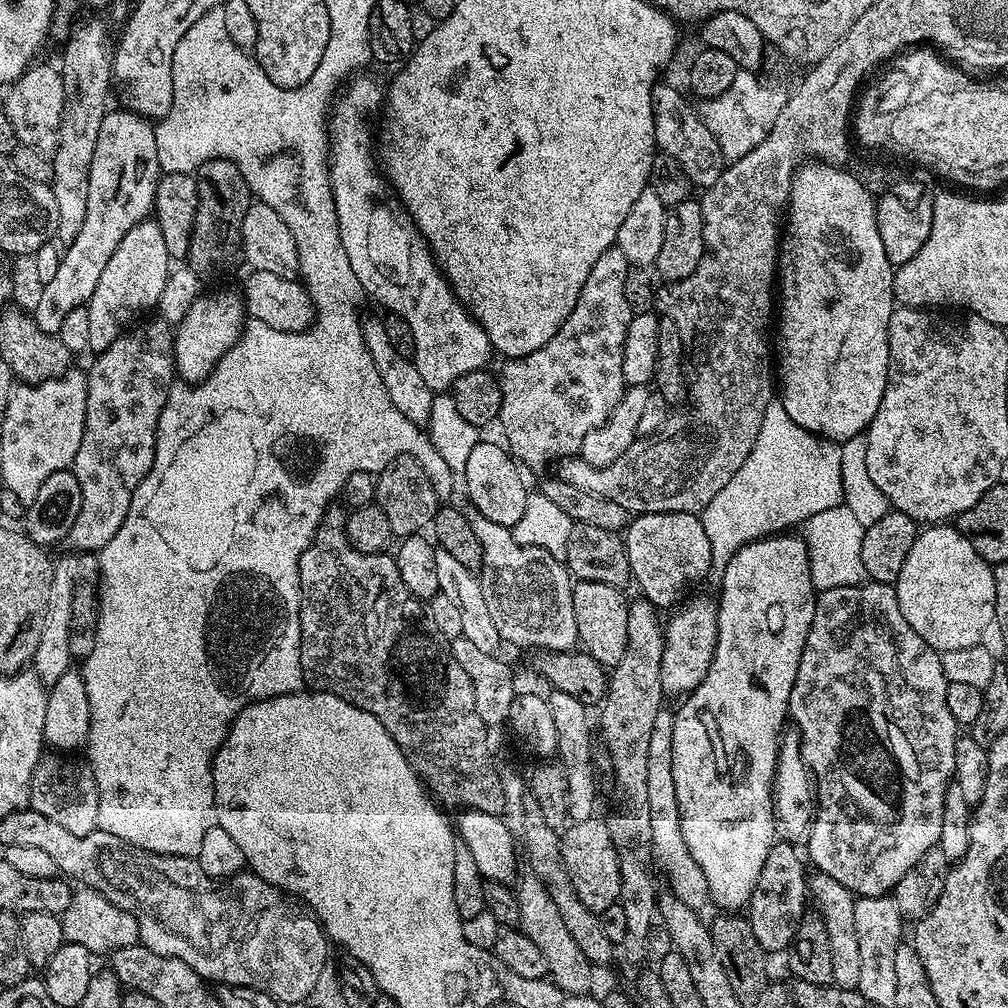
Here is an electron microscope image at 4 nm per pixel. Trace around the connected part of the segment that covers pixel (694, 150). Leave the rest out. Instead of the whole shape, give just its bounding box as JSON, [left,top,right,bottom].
[652,82,726,190]

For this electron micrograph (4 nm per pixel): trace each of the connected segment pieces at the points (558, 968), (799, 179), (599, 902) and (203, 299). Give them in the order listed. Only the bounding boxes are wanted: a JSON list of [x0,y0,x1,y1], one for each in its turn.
[[514,874,594,996],[778,162,894,442],[560,815,622,914],[174,288,246,385]]

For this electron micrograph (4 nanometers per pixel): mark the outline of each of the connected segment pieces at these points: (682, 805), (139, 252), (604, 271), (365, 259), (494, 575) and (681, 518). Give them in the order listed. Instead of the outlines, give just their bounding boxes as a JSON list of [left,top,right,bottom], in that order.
[[674,534,817,910],[86,220,171,353],[498,246,634,468],[326,74,494,394],[471,514,579,652],[622,513,713,609]]

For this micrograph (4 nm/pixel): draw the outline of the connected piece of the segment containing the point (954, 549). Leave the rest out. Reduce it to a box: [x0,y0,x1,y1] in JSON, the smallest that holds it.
[895,522,996,652]

